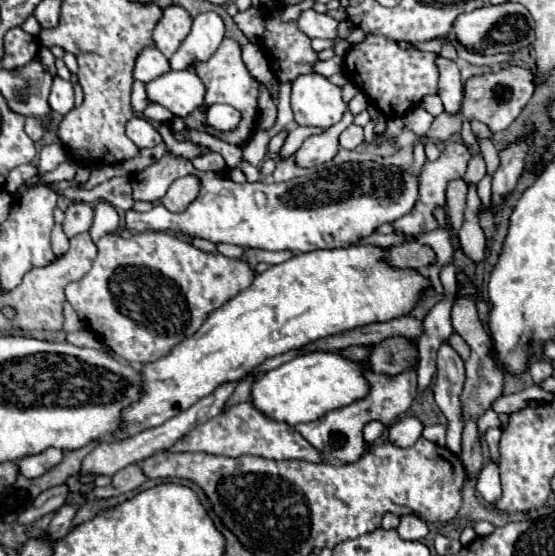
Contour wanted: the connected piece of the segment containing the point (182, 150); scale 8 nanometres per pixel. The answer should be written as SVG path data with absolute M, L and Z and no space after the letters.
M162 123L159 126L158 131L163 137L167 151L173 153L173 155L192 160L192 158L204 155L209 151L207 147L202 145L198 145L192 142L177 141L170 132L168 123Z

